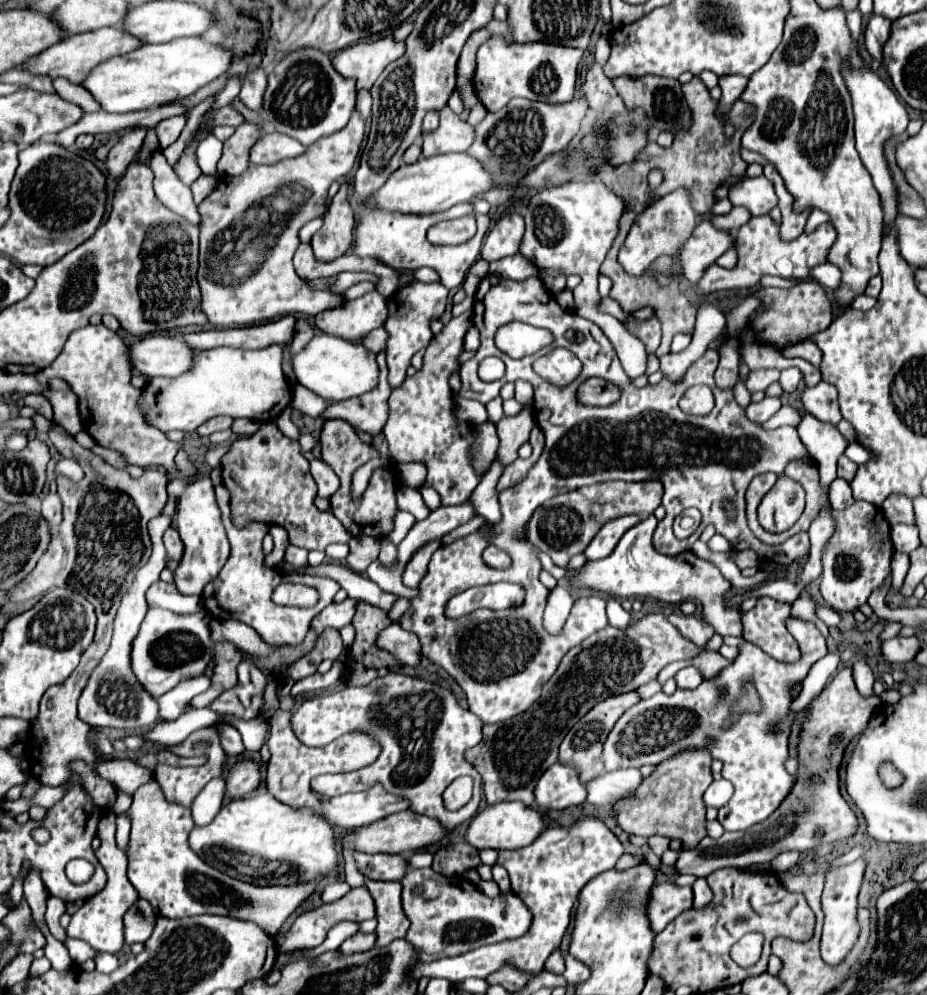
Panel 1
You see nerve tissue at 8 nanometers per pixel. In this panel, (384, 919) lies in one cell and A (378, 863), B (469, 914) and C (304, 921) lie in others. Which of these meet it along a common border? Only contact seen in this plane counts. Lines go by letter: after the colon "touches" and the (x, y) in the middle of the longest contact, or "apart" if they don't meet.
A: touches (383, 880)
B: touches (403, 909)
C: touches (372, 900)

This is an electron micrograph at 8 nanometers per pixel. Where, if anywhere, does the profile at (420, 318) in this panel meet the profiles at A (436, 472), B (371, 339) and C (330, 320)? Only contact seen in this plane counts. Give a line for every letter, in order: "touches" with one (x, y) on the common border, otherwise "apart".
A: touches (400, 384)
B: touches (387, 337)
C: touches (388, 312)

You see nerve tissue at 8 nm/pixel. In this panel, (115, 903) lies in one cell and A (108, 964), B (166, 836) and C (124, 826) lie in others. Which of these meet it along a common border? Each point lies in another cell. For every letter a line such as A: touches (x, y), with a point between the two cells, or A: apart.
A: touches (107, 952)
B: touches (128, 877)
C: touches (115, 835)

